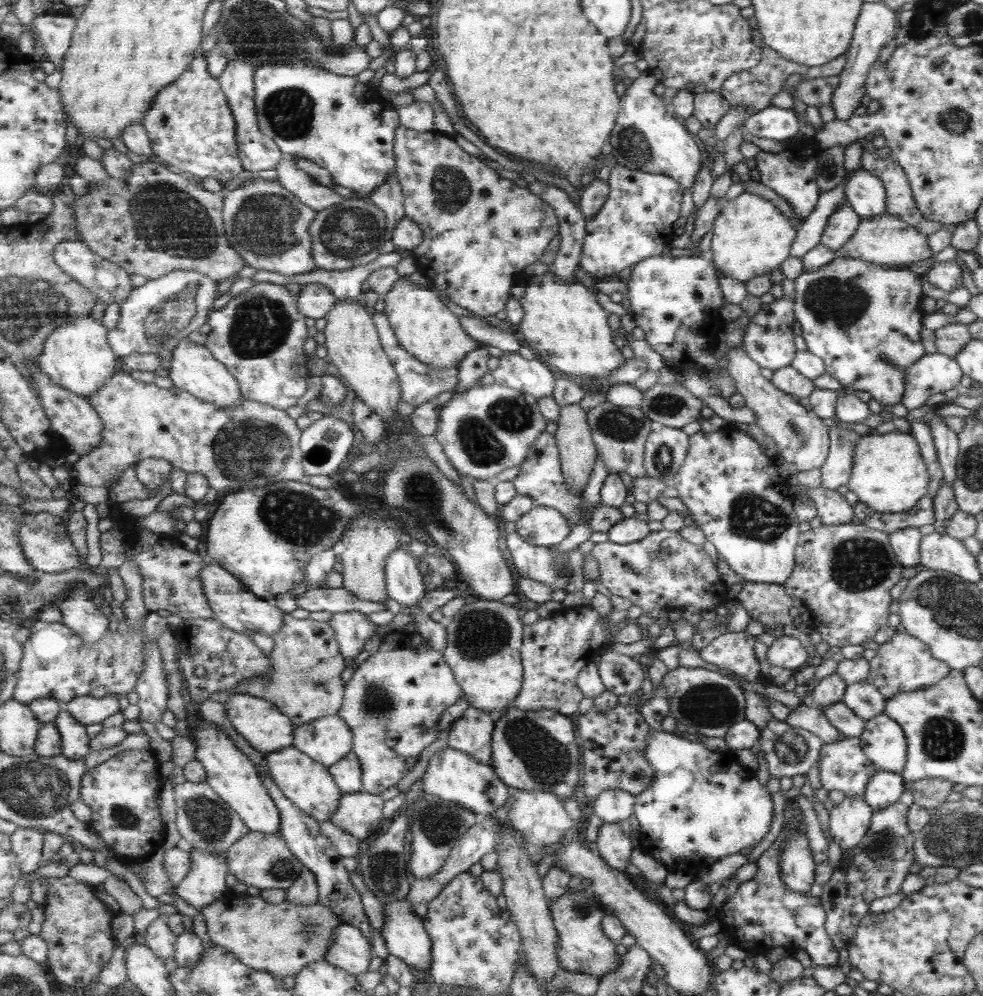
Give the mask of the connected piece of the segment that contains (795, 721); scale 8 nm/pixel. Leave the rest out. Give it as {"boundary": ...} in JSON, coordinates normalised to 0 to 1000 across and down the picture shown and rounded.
{"boundary":[[[814,706],[811,711],[805,713],[799,724],[808,732],[818,731],[818,733],[826,735],[840,748],[851,745],[858,739],[842,725],[836,712],[830,709]]]}

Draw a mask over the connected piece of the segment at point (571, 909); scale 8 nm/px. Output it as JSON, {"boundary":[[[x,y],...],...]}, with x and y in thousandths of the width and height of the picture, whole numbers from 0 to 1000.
{"boundary":[[[579,892],[577,898],[561,906],[562,915],[568,934],[570,934],[570,963],[573,972],[577,975],[602,978],[613,983],[616,979],[627,976],[635,968],[635,960],[629,956],[630,945],[625,945],[614,936],[614,922],[617,915],[609,900],[598,900],[593,893],[582,896]]]}

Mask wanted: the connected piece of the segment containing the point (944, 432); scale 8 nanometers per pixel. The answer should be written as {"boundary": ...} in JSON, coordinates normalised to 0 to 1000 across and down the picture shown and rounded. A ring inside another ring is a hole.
{"boundary":[[[952,418],[944,426],[947,430],[960,482],[968,489],[970,482],[973,482],[973,466],[978,458],[975,438],[956,419]]]}

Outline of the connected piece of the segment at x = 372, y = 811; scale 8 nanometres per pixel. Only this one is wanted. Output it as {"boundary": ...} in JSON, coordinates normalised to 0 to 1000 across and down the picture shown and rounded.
{"boundary":[[[372,794],[350,797],[337,825],[370,844],[387,831],[391,823],[391,809],[393,803],[385,797]]]}

